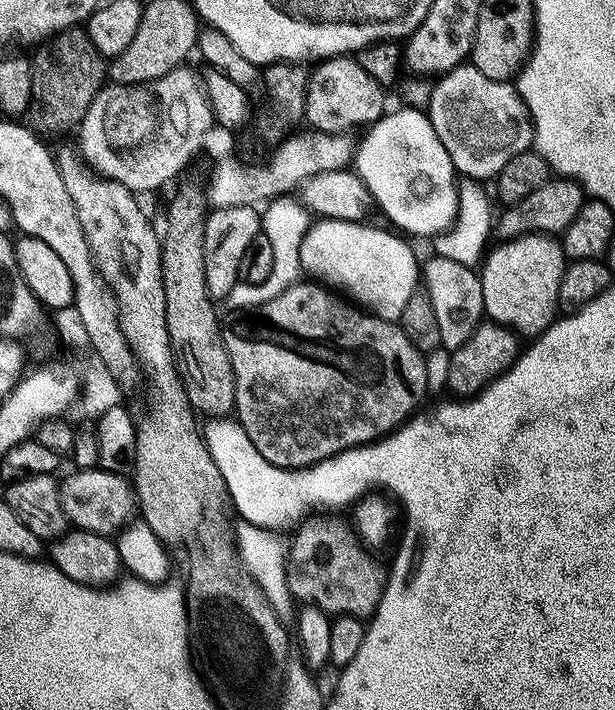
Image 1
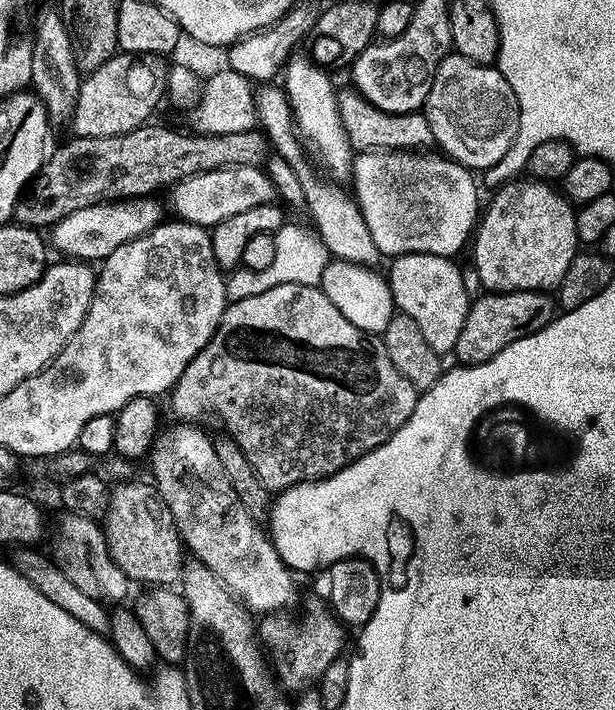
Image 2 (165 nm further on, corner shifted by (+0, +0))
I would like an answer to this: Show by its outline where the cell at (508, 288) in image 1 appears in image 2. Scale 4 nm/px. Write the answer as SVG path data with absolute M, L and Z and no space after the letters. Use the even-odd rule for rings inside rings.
M517 178L491 193L492 201L483 209L474 232L472 256L483 287L488 292L548 292L559 289L570 262L581 247L576 229L576 208L559 187L543 180Z

